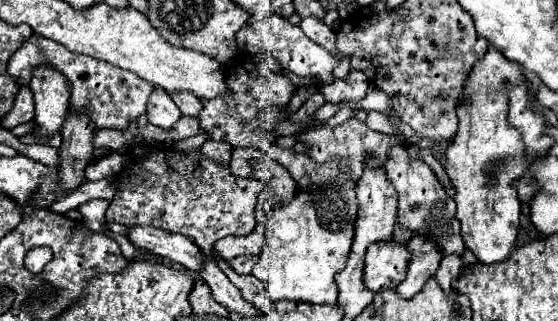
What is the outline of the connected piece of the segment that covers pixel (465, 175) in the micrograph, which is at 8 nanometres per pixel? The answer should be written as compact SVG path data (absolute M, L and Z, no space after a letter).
M489 46L485 56L477 60L467 76L465 88L463 88L463 104L457 106L457 118L459 118L459 130L453 142L445 148L445 160L443 168L455 188L455 202L457 202L457 220L461 222L461 236L465 246L477 256L483 264L495 264L507 260L509 252L515 246L517 228L519 228L519 196L515 192L513 180L521 176L527 168L525 160L525 146L521 140L521 132L513 128L507 122L507 84L523 84L525 72L523 68L507 60L495 46Z

